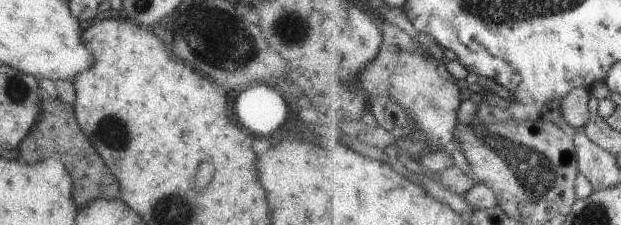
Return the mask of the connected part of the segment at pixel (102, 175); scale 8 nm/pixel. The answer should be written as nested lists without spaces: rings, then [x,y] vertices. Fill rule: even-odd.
[[[42,94],[40,102],[41,113],[18,148],[22,160],[36,162],[38,158],[56,158],[62,162],[74,178],[72,198],[78,204],[78,209],[84,208],[97,198],[118,199],[119,182],[79,127],[74,107],[52,95]]]

